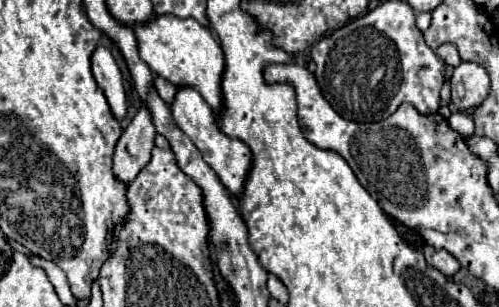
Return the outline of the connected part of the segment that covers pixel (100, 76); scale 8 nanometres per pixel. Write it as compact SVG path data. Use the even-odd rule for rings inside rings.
M99 45L91 55L91 71L93 71L97 85L103 89L113 115L117 119L123 119L127 113L127 99L123 91L121 69L115 57L111 55L111 51L105 49L103 45Z

